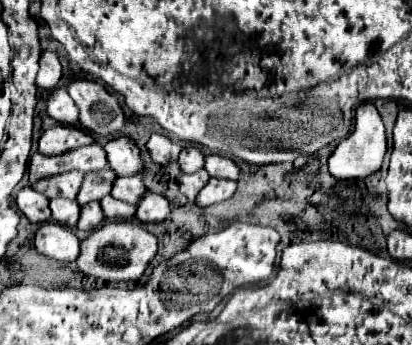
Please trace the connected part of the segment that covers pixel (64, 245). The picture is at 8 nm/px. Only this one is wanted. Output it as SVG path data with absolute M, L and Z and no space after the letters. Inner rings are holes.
M43 222L39 226L33 246L39 254L57 262L75 262L79 254L79 238L73 234L73 230L57 226L55 222Z

